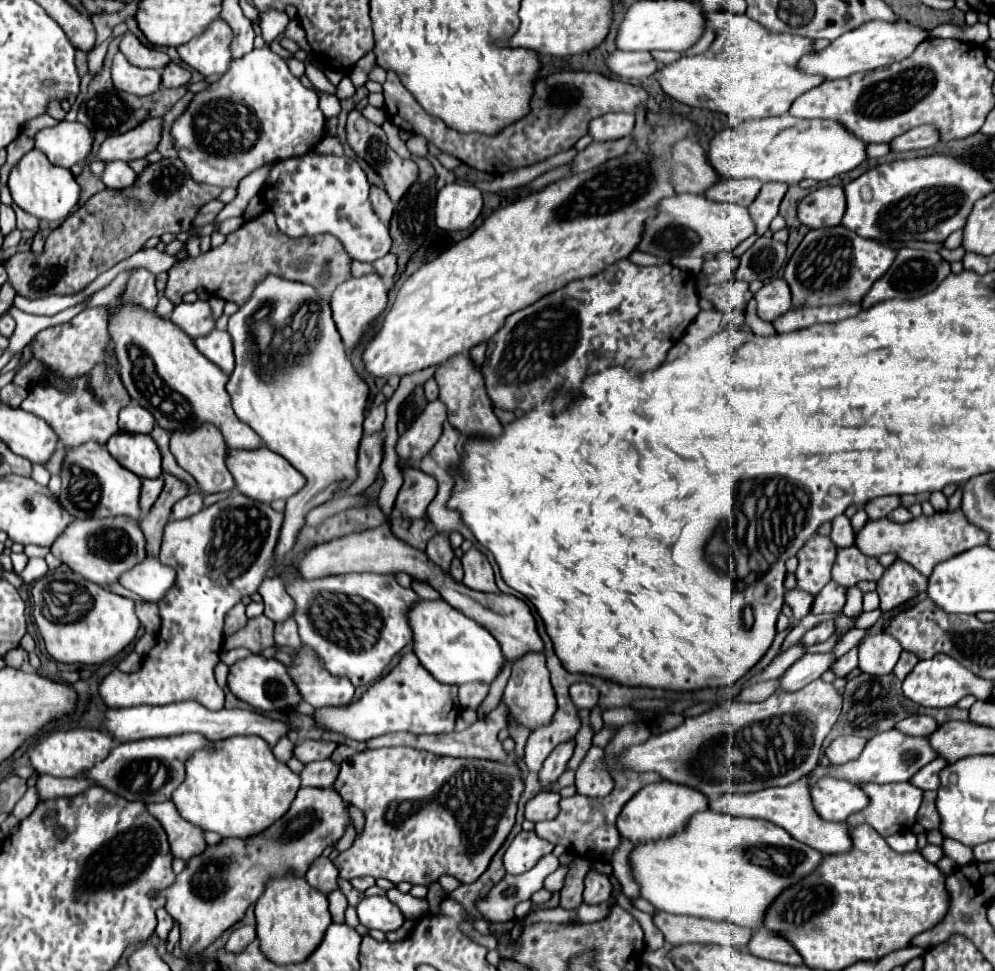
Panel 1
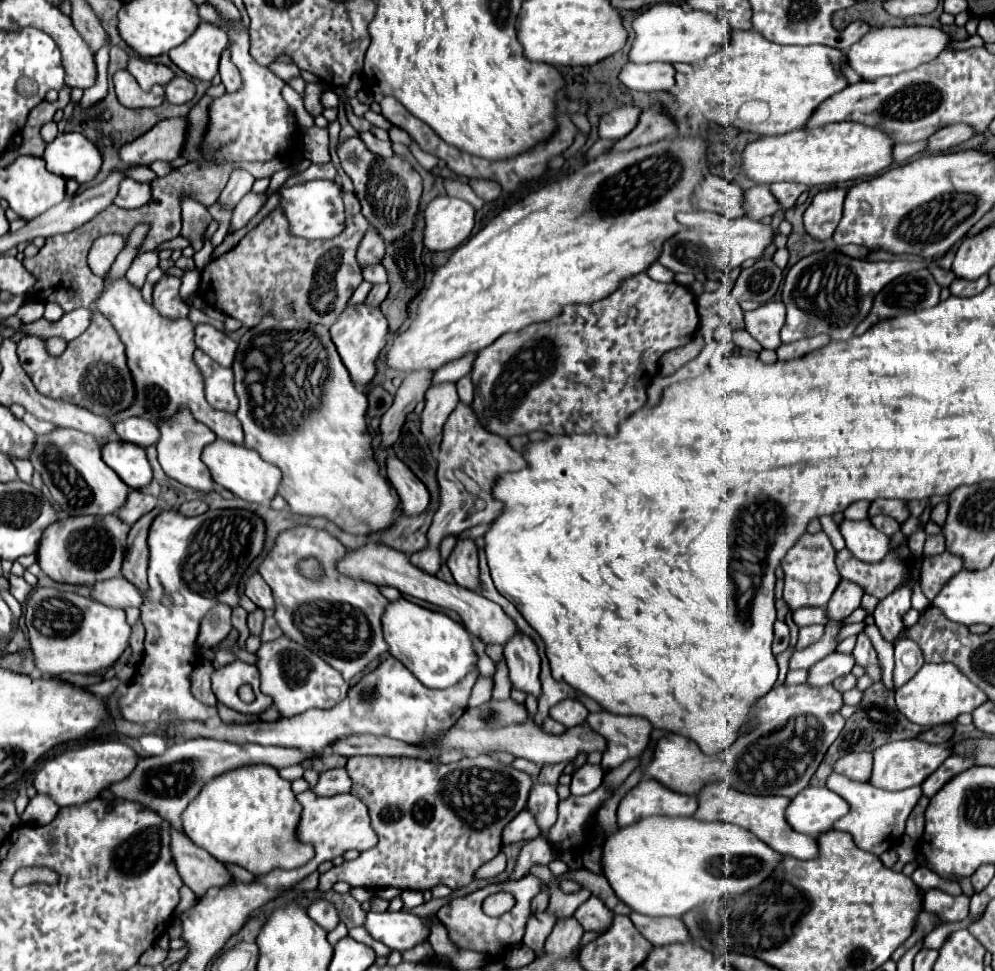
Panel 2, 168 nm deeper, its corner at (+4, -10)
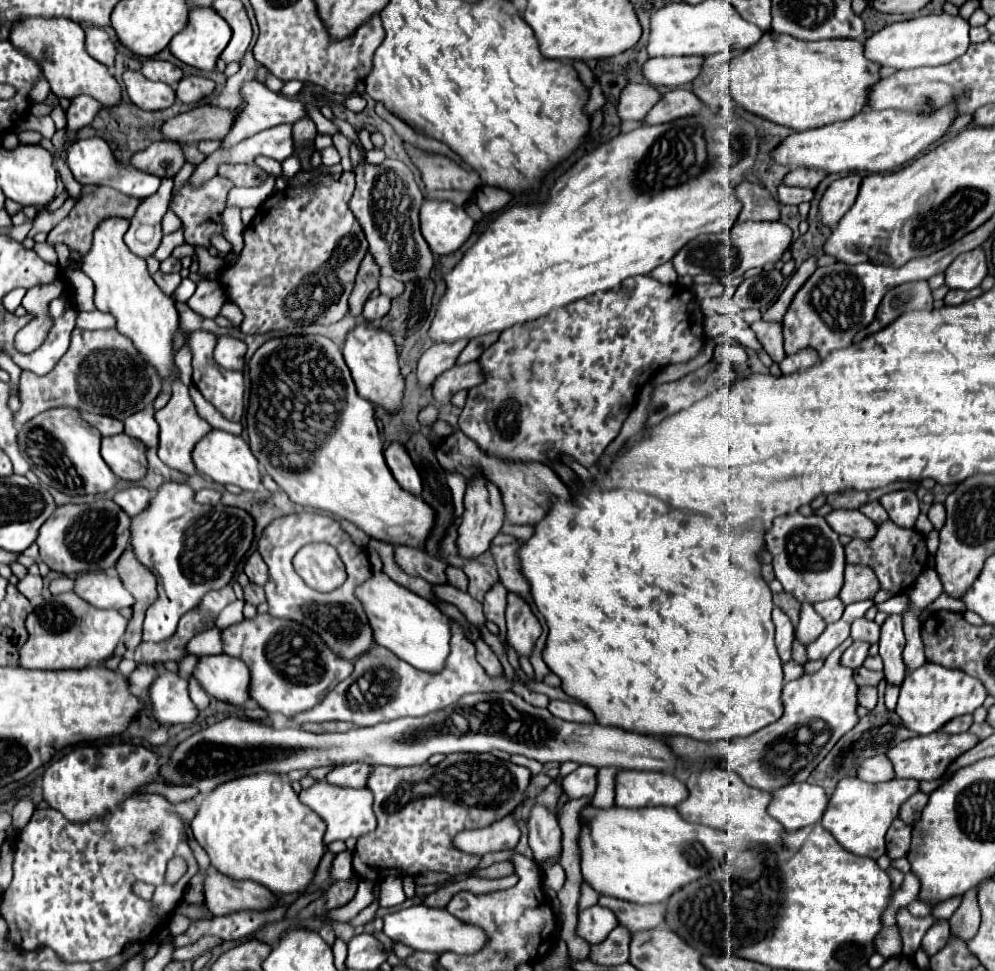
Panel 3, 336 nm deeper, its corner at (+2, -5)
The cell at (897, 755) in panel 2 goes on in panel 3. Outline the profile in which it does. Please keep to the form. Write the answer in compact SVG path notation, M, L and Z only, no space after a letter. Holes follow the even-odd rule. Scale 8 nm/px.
M962 732L962 734L926 734L926 736L914 736L906 742L900 742L898 746L894 746L894 750L888 750L886 756L890 758L892 766L894 766L894 774L896 778L914 778L914 780L936 780L938 776L942 776L948 768L948 764L958 758L962 752L970 750L972 746L976 746L978 738Z

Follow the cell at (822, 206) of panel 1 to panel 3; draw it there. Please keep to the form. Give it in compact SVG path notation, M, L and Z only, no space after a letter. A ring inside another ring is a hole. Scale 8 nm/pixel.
M848 174L844 178L834 180L826 192L820 198L818 212L820 212L820 222L826 224L828 228L834 228L836 222L850 210L850 206L856 200L858 188L860 188L862 178L858 174Z

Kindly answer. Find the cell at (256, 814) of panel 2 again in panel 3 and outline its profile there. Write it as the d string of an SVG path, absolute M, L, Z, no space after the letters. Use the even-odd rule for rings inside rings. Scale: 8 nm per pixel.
M250 774L224 782L210 794L202 796L190 828L198 844L210 856L210 862L222 874L230 878L254 880L278 894L302 892L312 880L316 866L324 856L322 836L326 832L326 824L298 800L298 794L282 774Z

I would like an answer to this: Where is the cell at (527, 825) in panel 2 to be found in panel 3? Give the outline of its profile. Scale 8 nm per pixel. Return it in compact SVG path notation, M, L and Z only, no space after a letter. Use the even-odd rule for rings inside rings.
M508 814L506 818L494 822L494 826L486 826L480 830L464 830L454 838L454 846L464 850L466 854L484 856L488 852L514 850L520 840L518 816Z

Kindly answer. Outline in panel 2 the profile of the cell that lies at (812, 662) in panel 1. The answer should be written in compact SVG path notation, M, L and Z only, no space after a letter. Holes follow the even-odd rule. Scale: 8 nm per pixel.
M830 653L828 657L824 657L822 661L818 661L812 669L810 669L810 677L808 677L808 685L828 685L832 683L836 677L848 675L852 671L852 667L856 665L854 655L842 655L842 653Z

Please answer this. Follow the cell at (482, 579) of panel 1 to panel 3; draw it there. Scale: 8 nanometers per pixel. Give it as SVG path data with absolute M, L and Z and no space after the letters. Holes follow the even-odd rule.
M482 476L474 478L468 484L466 496L464 496L464 506L466 512L462 516L462 522L458 526L458 538L456 538L456 548L458 548L458 556L472 560L476 556L480 556L482 552L486 552L490 548L490 540L498 534L498 530L504 524L504 506L502 506L502 496L496 490L496 486L488 480L484 480Z

